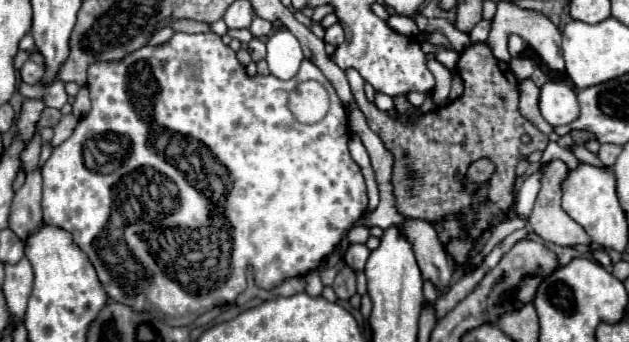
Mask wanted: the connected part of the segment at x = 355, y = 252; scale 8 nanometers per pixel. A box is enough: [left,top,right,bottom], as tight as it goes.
[345,245,371,271]

